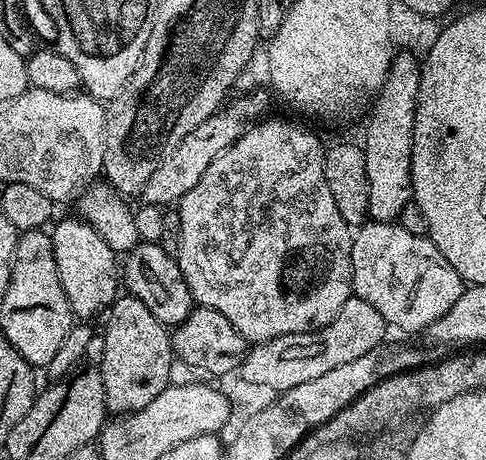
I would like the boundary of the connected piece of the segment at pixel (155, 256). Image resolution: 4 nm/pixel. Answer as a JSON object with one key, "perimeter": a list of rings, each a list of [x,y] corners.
{"perimeter":[[[143,241],[126,253],[120,277],[124,282],[125,292],[140,299],[140,303],[144,303],[144,307],[148,307],[148,311],[152,311],[152,315],[156,315],[156,319],[160,319],[167,327],[188,319],[190,310],[195,308],[196,302],[190,295],[190,288],[177,260],[165,253],[158,243]]]}

